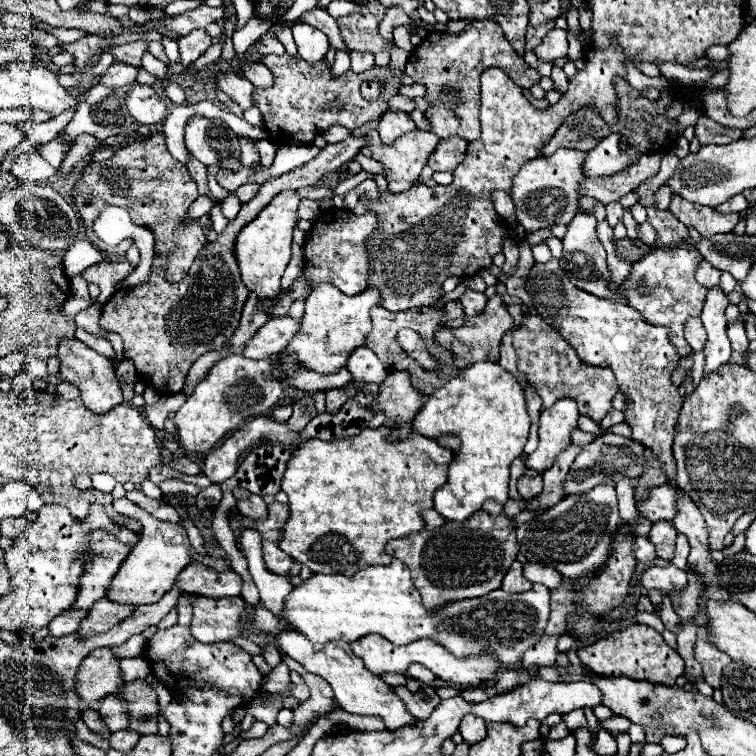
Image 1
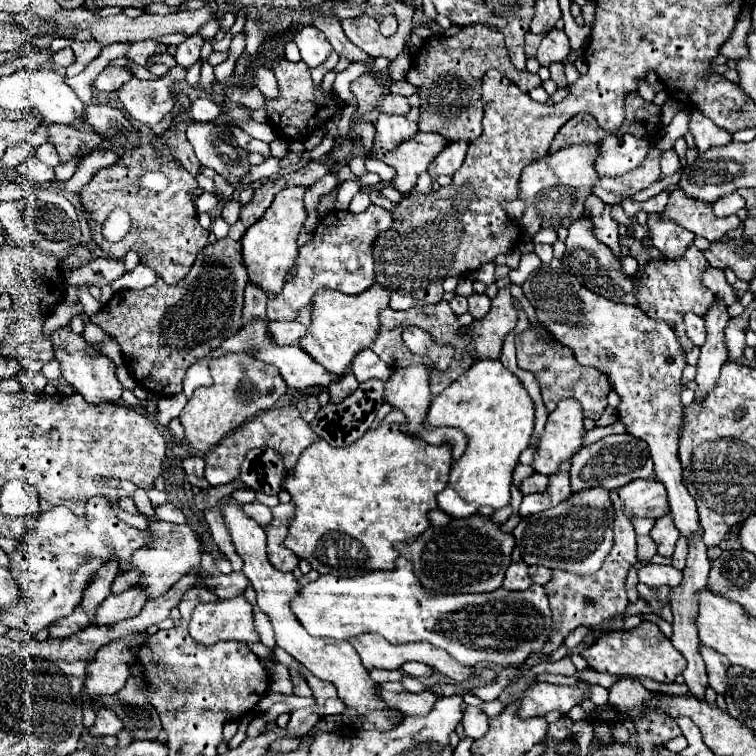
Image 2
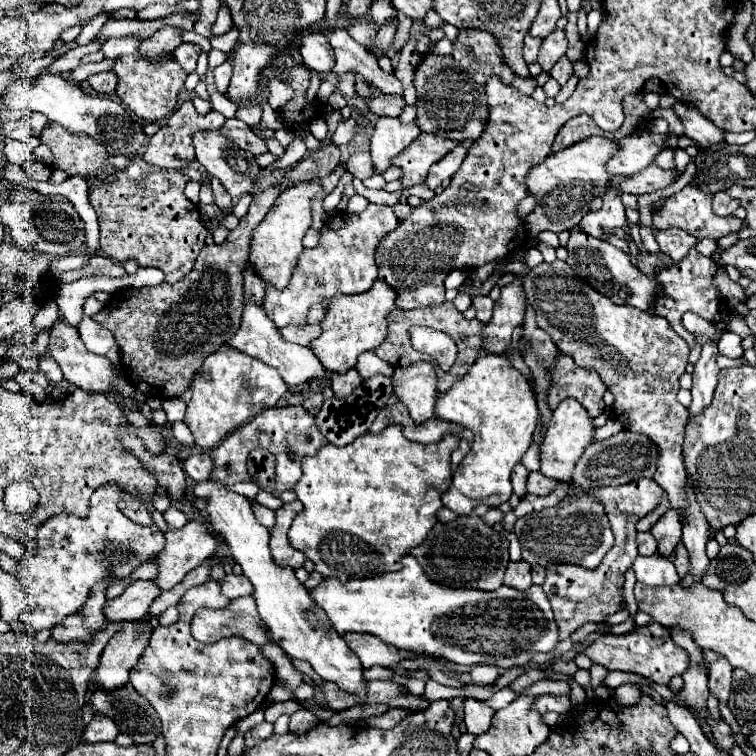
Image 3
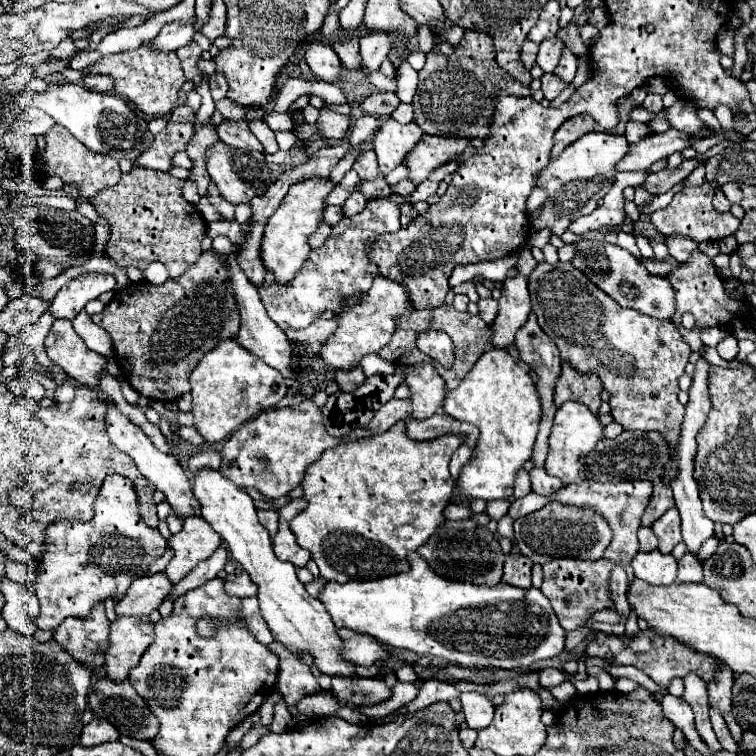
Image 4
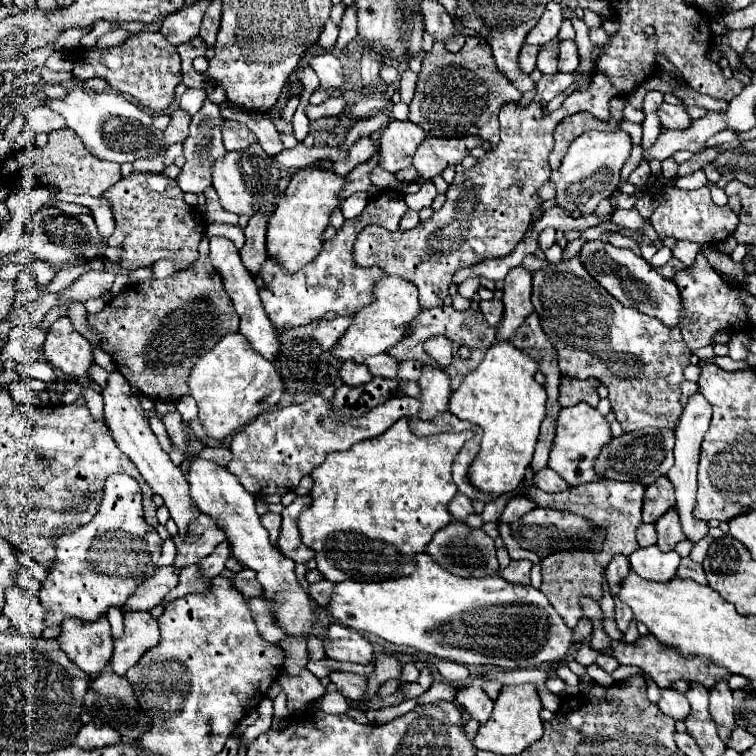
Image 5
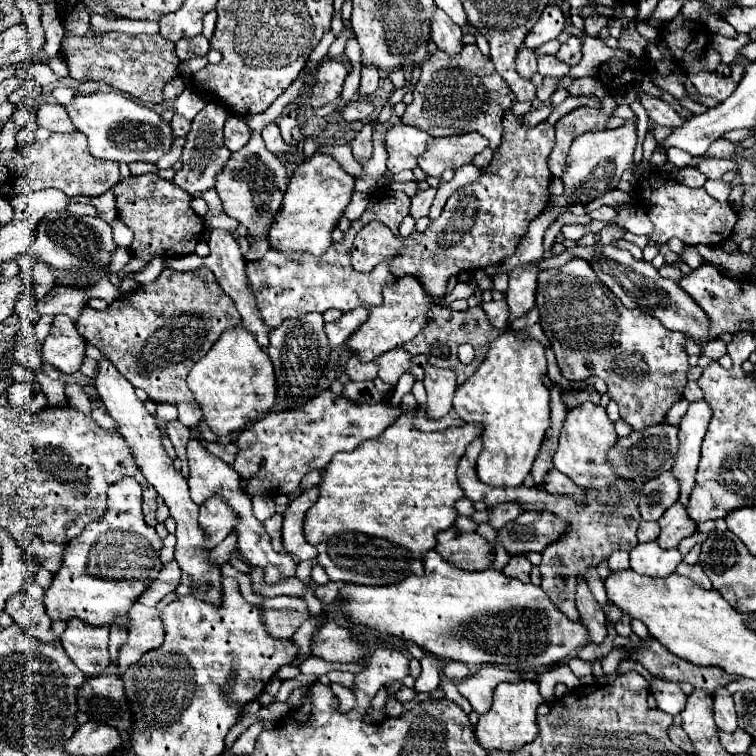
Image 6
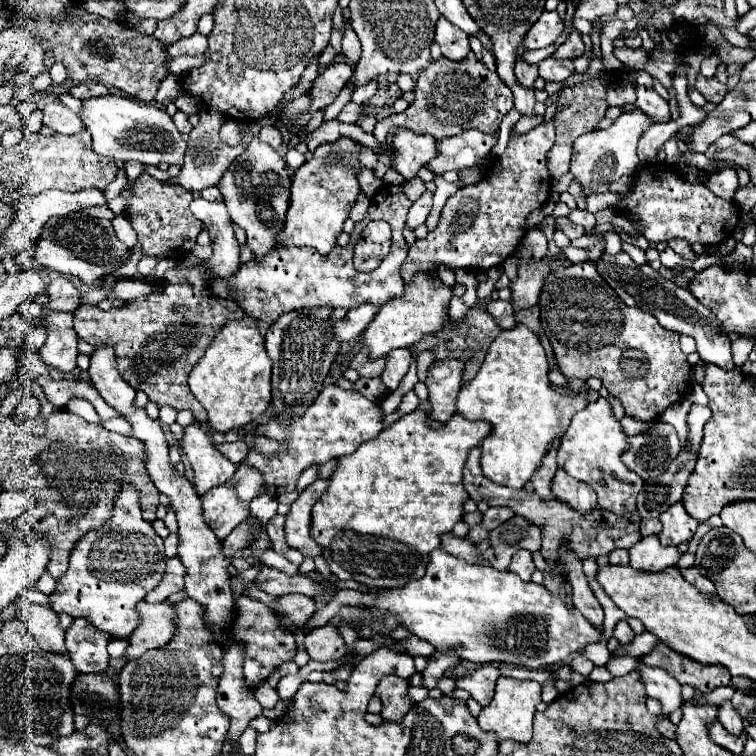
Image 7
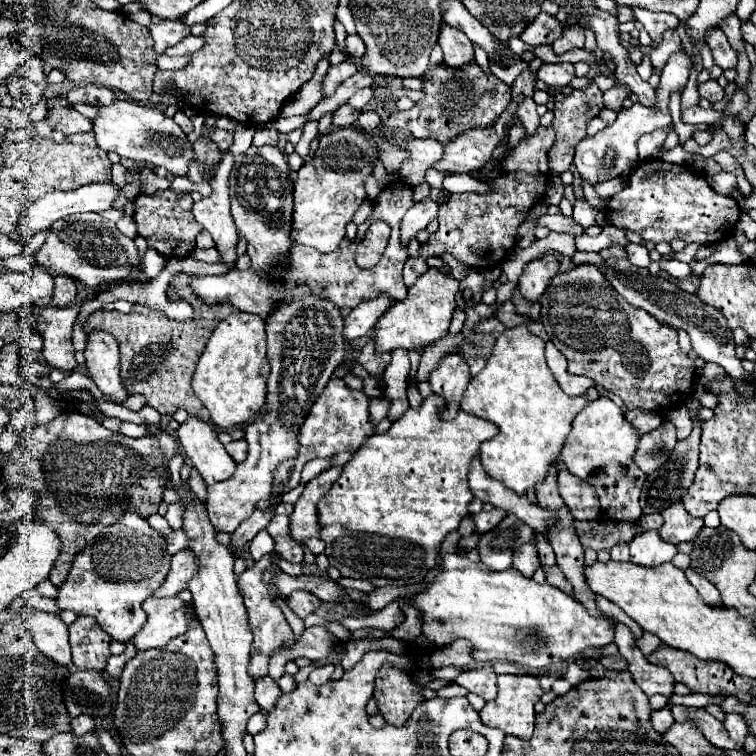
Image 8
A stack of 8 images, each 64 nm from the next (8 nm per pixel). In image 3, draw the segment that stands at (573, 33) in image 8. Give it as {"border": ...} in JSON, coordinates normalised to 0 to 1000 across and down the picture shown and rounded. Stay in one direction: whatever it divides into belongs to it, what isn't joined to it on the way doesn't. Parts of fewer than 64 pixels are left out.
{"border":[[[743,74],[735,85],[733,85],[733,90],[730,90],[730,95],[728,95],[728,101],[741,111],[741,114],[746,114],[749,111],[749,106],[754,103],[754,98],[757,98],[759,93],[757,93],[757,82],[749,77],[749,74]]]}

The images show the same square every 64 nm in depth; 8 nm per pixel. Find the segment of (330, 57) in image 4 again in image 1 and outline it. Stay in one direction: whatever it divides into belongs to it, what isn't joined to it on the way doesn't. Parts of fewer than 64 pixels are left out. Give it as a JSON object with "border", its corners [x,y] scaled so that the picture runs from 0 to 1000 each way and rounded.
{"border":[[[392,29],[386,34],[389,40],[389,53],[394,61],[394,71],[407,79],[407,82],[421,82],[431,74],[434,66],[434,50],[429,42],[423,42],[421,37],[402,32],[402,29]]]}

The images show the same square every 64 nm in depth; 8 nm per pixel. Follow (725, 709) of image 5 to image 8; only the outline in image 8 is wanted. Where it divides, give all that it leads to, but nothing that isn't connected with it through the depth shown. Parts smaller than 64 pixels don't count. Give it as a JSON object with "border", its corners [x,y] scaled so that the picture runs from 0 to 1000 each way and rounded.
{"border":[[[971,942],[960,944],[958,960],[960,960],[960,966],[963,966],[963,971],[966,971],[966,976],[971,981],[976,981],[976,984],[984,981],[984,976],[989,971],[989,963],[987,963],[987,955],[984,955],[984,950],[979,944],[971,944]]]}

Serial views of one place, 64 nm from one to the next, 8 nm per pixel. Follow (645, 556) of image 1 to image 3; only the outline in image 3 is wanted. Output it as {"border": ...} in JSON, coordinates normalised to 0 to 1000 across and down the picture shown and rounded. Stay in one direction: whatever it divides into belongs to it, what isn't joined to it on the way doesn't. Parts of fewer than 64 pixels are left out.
{"border":[[[847,704],[844,706],[844,730],[847,730],[847,735],[868,733],[868,714],[860,704]]]}

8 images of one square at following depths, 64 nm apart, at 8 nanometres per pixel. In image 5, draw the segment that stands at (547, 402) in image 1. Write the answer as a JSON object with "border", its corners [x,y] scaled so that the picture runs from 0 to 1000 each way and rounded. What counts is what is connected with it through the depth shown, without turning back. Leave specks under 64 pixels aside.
{"border":[[[743,497],[738,532],[741,532],[741,537],[759,537],[765,532],[775,532],[783,540],[788,540],[791,532],[794,532],[794,524],[791,524],[788,513],[791,513],[788,500],[762,503],[762,500],[754,500],[754,497]]]}

